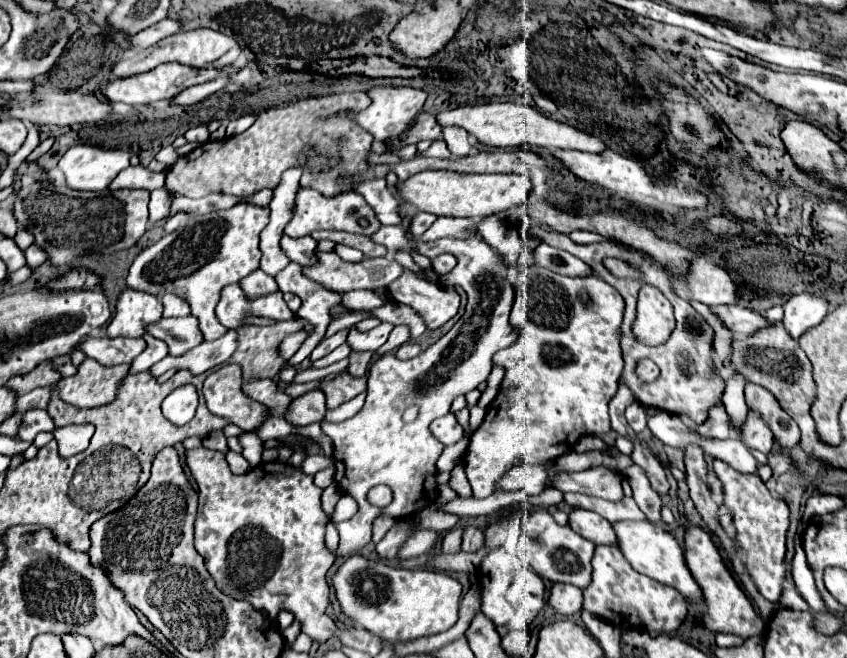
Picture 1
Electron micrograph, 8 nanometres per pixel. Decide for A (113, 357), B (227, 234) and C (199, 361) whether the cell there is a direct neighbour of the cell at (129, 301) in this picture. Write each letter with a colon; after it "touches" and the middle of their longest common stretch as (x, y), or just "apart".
A: touches (121, 336)
B: touches (144, 291)
C: apart

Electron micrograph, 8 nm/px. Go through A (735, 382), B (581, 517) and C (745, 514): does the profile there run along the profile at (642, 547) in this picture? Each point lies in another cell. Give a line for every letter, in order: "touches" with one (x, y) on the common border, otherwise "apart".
A: apart
B: touches (615, 532)
C: apart

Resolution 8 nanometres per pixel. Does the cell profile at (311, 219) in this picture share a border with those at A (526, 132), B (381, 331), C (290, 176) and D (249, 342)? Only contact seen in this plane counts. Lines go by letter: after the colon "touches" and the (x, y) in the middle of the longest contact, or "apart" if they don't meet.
A: apart
B: apart
C: touches (294, 208)
D: apart

